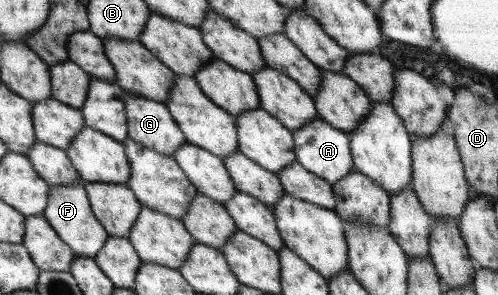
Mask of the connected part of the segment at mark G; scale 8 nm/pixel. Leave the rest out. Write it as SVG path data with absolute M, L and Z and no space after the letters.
M125 93L121 99L126 115L127 137L141 147L173 157L174 151L186 142L164 104Z

